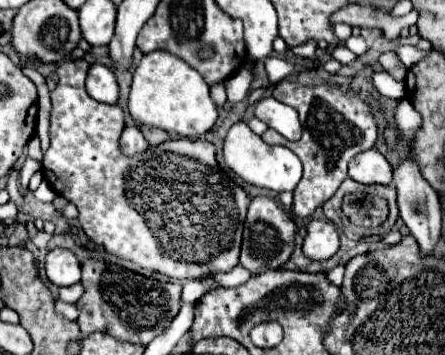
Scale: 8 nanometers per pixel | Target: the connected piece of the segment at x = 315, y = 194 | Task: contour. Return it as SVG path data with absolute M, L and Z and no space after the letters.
M279 81L273 89L273 97L285 105L297 109L303 137L299 141L287 141L277 131L265 131L261 139L271 145L283 145L291 149L303 163L303 179L293 191L293 211L299 217L309 217L315 207L323 205L347 177L349 161L367 149L373 149L377 141L377 123L373 119L371 107L359 99L351 89L327 89L327 85L301 85L293 81Z

